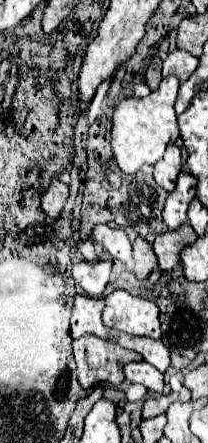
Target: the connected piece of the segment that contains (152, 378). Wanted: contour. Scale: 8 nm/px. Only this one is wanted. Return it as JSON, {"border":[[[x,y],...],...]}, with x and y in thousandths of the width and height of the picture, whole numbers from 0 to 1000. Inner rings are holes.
{"border":[[[702,815],[606,819],[596,847],[606,847],[606,860],[673,865],[673,869],[712,874],[712,883],[731,883],[731,887],[779,887],[779,878],[788,878],[788,847]]]}

